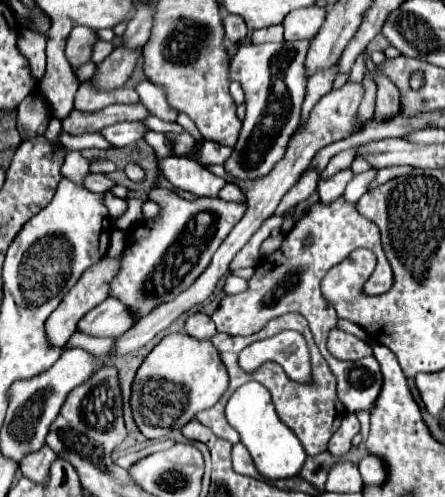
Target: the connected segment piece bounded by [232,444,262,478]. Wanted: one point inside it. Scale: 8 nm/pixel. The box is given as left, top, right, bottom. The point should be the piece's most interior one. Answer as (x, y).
(243, 464)

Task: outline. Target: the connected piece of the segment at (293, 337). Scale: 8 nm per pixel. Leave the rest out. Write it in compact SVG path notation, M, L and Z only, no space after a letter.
M280 332L240 352L240 368L244 372L254 372L270 360L278 362L292 380L306 382L310 378L310 354L300 332Z

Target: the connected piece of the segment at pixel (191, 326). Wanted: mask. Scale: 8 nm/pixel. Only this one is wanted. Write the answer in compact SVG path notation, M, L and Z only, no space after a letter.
M202 312L190 314L186 324L184 324L184 330L186 330L186 334L190 334L190 336L194 336L198 340L208 340L212 334L216 334L212 318L202 314Z

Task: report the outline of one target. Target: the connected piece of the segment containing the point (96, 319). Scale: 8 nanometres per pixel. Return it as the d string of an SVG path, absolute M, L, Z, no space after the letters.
M106 298L78 322L78 332L94 338L118 338L130 328L132 314L116 298Z

